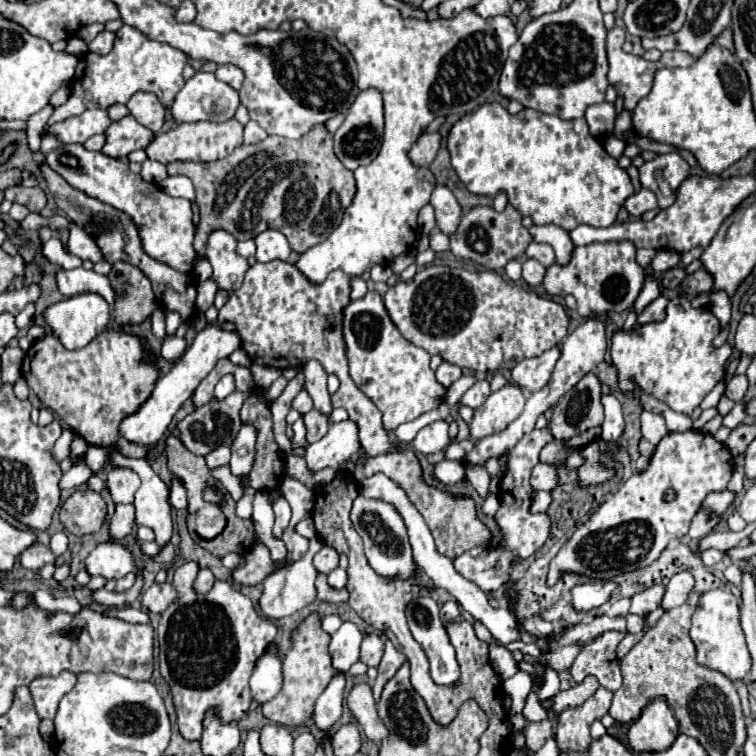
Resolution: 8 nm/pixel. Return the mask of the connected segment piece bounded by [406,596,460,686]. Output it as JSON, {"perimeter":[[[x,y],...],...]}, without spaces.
{"perimeter":[[[418,596],[414,602],[408,604],[406,618],[408,618],[408,628],[410,628],[412,636],[414,636],[414,640],[422,646],[422,650],[428,656],[432,680],[436,684],[440,684],[440,686],[456,686],[458,680],[460,680],[460,668],[458,668],[458,662],[456,662],[456,650],[452,648],[448,632],[446,632],[442,620],[438,616],[436,600],[430,598],[430,596]]]}

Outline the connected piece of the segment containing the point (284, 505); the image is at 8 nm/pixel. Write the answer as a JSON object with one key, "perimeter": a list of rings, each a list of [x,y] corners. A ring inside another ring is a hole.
{"perimeter":[[[278,498],[272,505],[272,508],[275,515],[273,533],[276,537],[281,537],[290,522],[292,515],[291,508],[284,498]]]}

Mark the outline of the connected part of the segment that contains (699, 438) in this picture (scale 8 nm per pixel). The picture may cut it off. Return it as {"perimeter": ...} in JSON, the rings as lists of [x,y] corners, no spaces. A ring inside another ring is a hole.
{"perimeter":[[[702,430],[670,432],[656,444],[648,468],[644,472],[632,474],[616,494],[612,494],[580,528],[576,528],[576,532],[568,538],[568,542],[560,548],[560,552],[550,562],[550,570],[546,578],[548,584],[556,584],[558,578],[568,572],[588,576],[594,580],[610,580],[618,574],[650,566],[660,556],[660,552],[668,546],[670,540],[686,536],[690,520],[700,510],[706,494],[720,492],[728,486],[732,468],[734,468],[734,458],[730,450],[724,444],[716,442],[712,434]],[[668,488],[676,490],[676,500],[672,502],[664,500],[664,492]]]}

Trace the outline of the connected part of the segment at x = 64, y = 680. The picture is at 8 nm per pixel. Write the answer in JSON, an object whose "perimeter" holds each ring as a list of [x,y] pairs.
{"perimeter":[[[64,670],[58,676],[36,678],[30,682],[30,694],[34,700],[38,716],[43,719],[53,720],[58,710],[58,702],[66,692],[70,692],[76,684],[76,674]]]}

